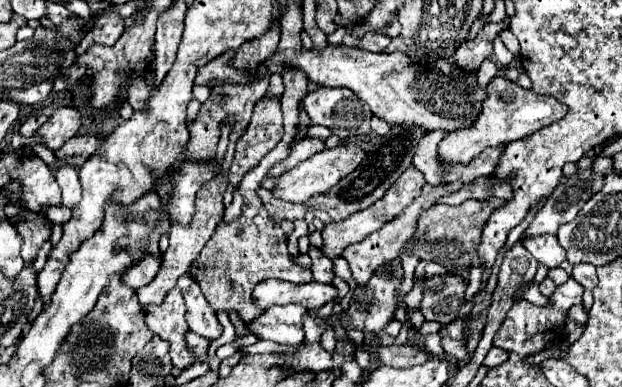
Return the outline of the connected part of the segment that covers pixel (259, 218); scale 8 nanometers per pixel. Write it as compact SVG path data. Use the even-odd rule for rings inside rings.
M292 69L292 73L284 73L282 79L284 79L284 85L286 85L286 89L280 97L282 113L284 113L284 137L240 183L238 191L244 197L242 215L232 223L220 223L218 225L216 233L210 237L208 245L204 245L200 257L192 263L192 269L190 269L190 275L196 279L196 283L200 285L206 301L212 305L214 311L234 309L234 311L238 311L238 315L244 321L252 321L262 313L262 309L256 307L252 297L250 297L256 283L270 279L270 277L286 279L286 281L292 281L292 283L312 281L310 269L304 269L304 267L294 265L290 261L290 253L286 249L286 235L284 235L282 227L268 215L268 211L266 211L266 207L264 207L264 203L260 201L260 195L258 195L262 181L268 177L268 171L278 161L284 161L290 155L292 141L294 141L294 135L296 135L296 123L298 123L298 117L300 117L300 101L308 95L308 77L304 77L304 73L296 73L296 69Z

